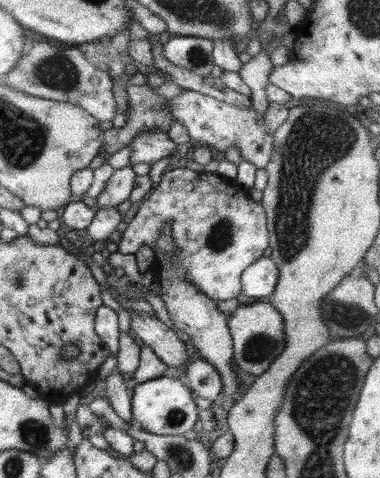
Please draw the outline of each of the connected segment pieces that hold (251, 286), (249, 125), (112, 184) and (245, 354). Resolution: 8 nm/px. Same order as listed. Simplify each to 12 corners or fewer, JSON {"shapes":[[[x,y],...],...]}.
{"shapes":[[[260,257],[241,274],[242,294],[270,296],[279,270]],[[190,89],[166,101],[190,140],[257,170],[274,139],[256,107]],[[119,168],[96,197],[98,210],[122,205],[136,174]],[[240,304],[228,327],[233,363],[256,377],[286,347],[282,315]]]}

